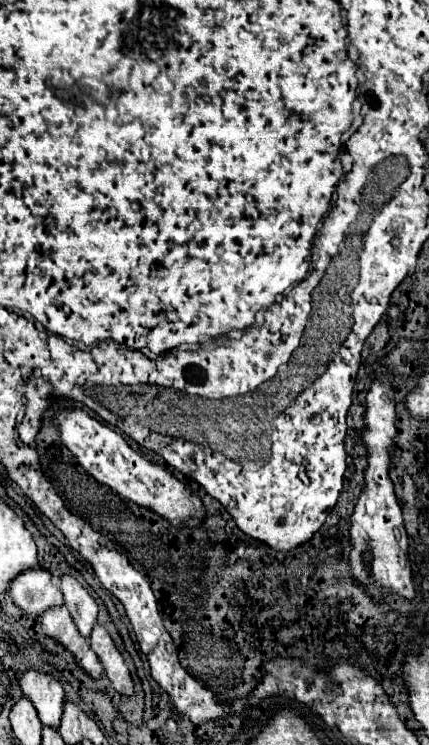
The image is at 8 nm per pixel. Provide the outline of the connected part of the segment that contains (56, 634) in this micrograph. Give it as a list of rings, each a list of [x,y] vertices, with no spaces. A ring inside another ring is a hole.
[[[65,606],[59,608],[51,608],[47,612],[43,612],[43,620],[41,620],[41,628],[47,636],[59,640],[67,650],[71,650],[79,662],[81,668],[85,668],[93,678],[101,676],[103,666],[99,664],[99,658],[95,656],[95,652],[89,646],[89,640],[83,638],[79,634],[79,630],[75,628],[71,614],[67,612]]]

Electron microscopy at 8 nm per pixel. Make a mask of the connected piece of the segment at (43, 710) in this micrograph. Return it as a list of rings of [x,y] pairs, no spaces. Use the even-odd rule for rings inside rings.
[[[27,670],[21,676],[19,684],[21,684],[23,694],[29,696],[29,700],[37,708],[39,720],[45,726],[59,728],[63,702],[65,702],[63,684],[55,676],[39,672],[39,670]]]

